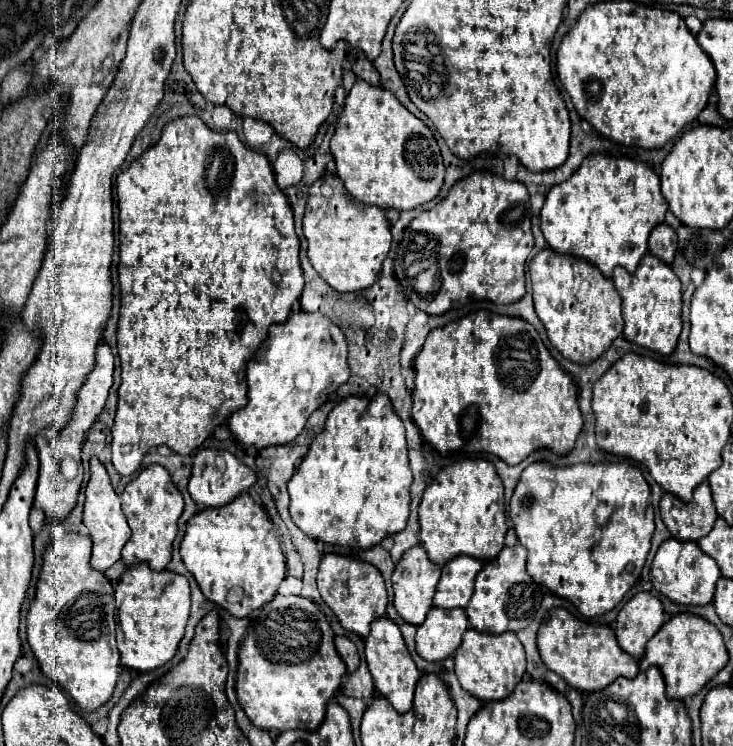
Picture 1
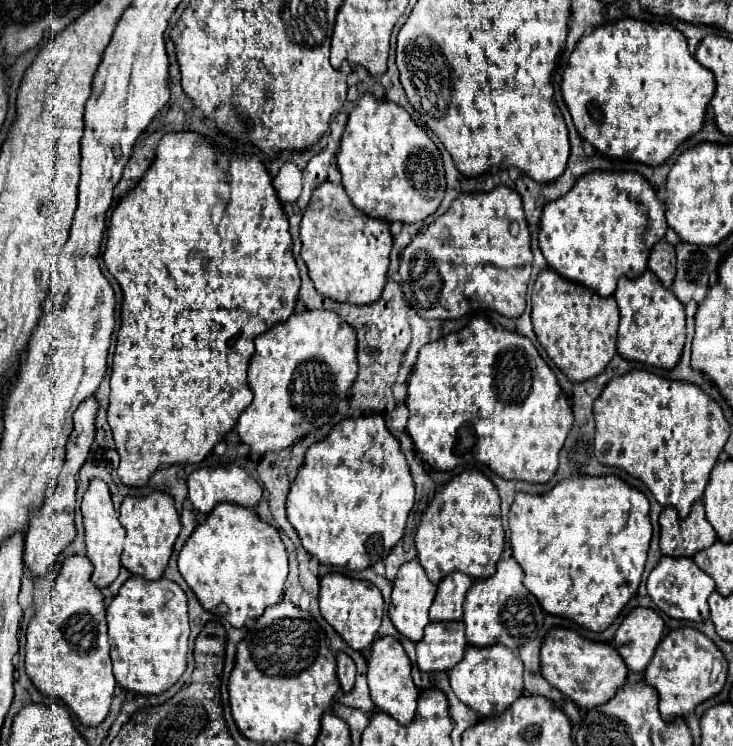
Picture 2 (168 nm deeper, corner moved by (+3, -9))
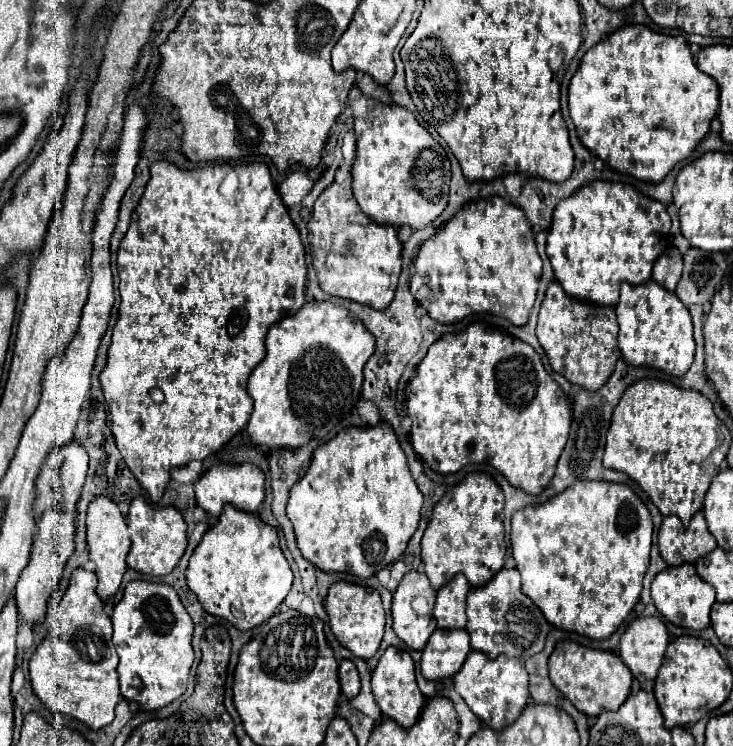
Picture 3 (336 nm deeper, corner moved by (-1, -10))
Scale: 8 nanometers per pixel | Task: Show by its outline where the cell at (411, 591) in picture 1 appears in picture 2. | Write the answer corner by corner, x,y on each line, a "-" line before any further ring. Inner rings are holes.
414,559
410,563
404,563
400,567
400,573
394,579
394,589
392,589
392,603
388,607
388,617
392,619
394,627
398,629
400,635
404,635
406,639
418,643
424,635
424,627
430,623
428,619
428,609
434,601
436,595
436,585
430,583
430,579
426,577
422,565

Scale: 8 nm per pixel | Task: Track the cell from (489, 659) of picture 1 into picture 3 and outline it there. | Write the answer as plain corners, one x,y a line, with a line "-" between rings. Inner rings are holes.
472,650
466,656
460,672
454,676
454,686
464,702
472,706
472,712
494,730
502,730
504,726
512,724
528,704
528,672
524,662
504,654
500,654
500,658
488,658
486,654

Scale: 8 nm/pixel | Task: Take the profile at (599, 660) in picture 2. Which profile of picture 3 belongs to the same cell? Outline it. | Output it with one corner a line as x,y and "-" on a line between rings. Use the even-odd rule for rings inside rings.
562,640
550,654
550,680
552,684
586,716
598,716
600,710
618,710
630,694
632,672
614,652
596,650
578,642

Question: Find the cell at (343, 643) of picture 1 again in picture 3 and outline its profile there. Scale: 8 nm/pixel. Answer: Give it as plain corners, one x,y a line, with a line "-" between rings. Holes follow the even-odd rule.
340,660
340,670
338,670
338,678
340,678
340,688
342,694
346,698
354,698
360,692
360,678
358,678
358,670
350,660

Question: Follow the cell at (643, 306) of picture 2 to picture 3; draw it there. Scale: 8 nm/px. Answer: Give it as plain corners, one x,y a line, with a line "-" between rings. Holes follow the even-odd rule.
648,280
640,286
624,282
620,288
620,300
616,304
620,334
618,346
622,358
632,366
648,366
662,370
670,376
682,376
694,360
692,316
688,308
676,298
674,292
664,290
660,284

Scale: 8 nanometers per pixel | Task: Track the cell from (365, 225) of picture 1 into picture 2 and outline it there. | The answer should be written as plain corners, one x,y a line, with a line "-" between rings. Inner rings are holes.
324,181
314,189
302,217
300,239
302,259
320,295
352,305
370,305
380,299
390,265
390,227
382,219
366,217
356,209
342,183

